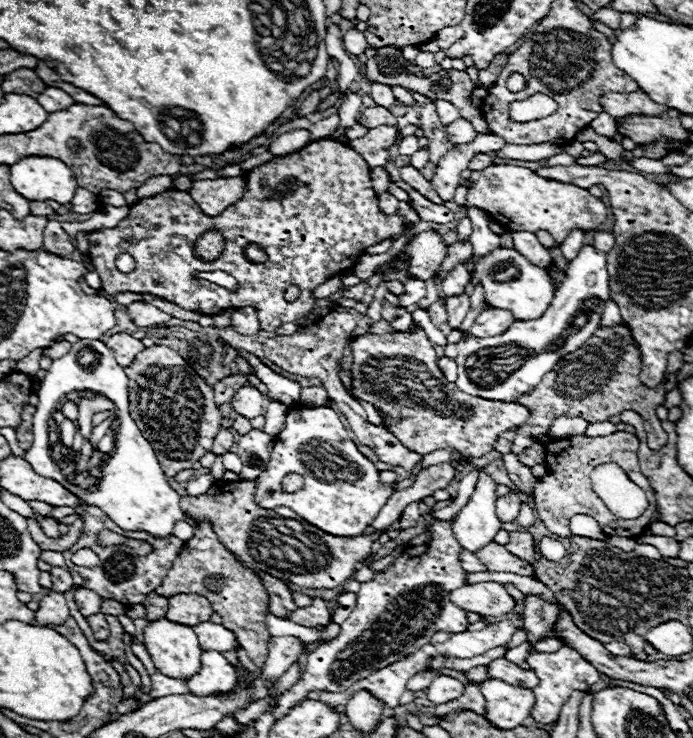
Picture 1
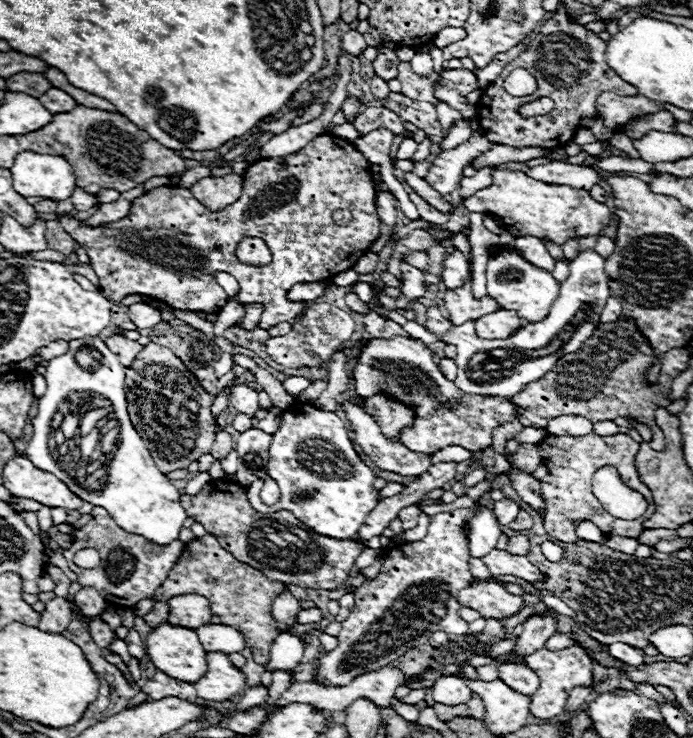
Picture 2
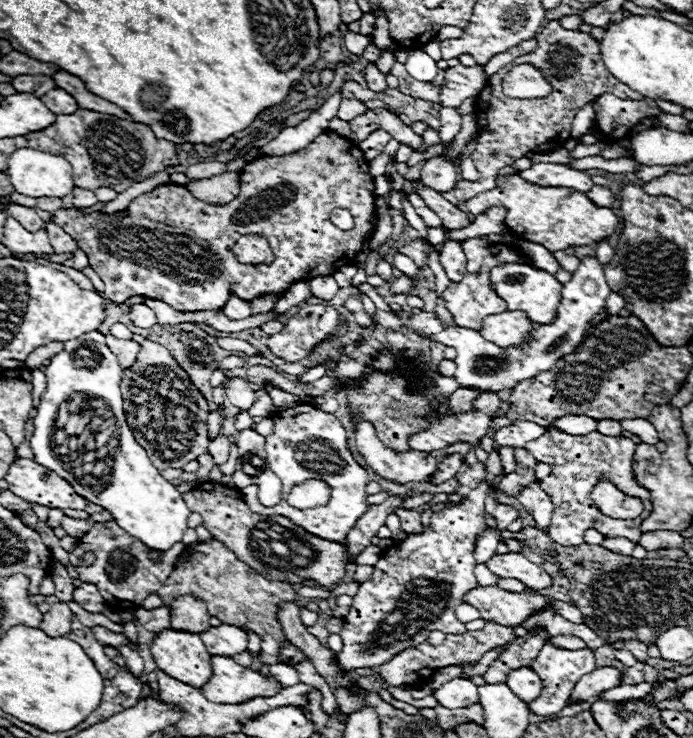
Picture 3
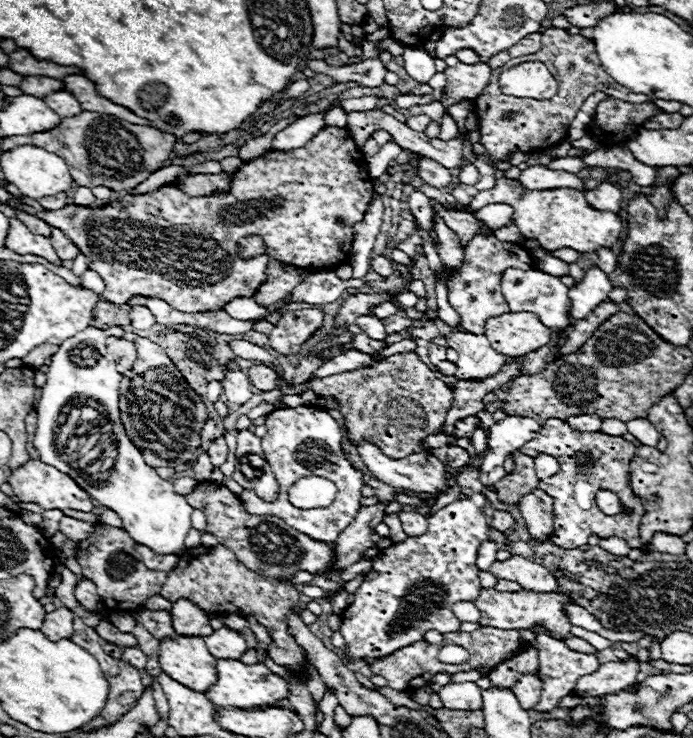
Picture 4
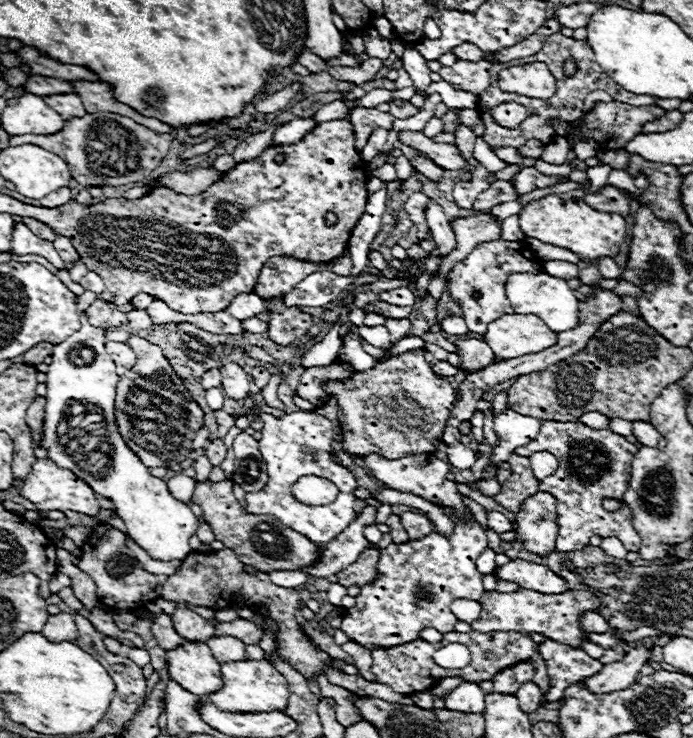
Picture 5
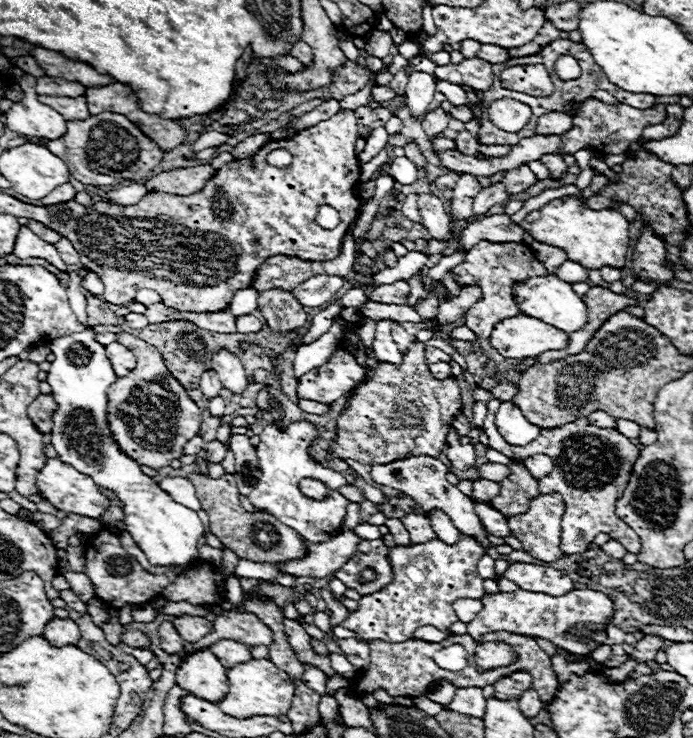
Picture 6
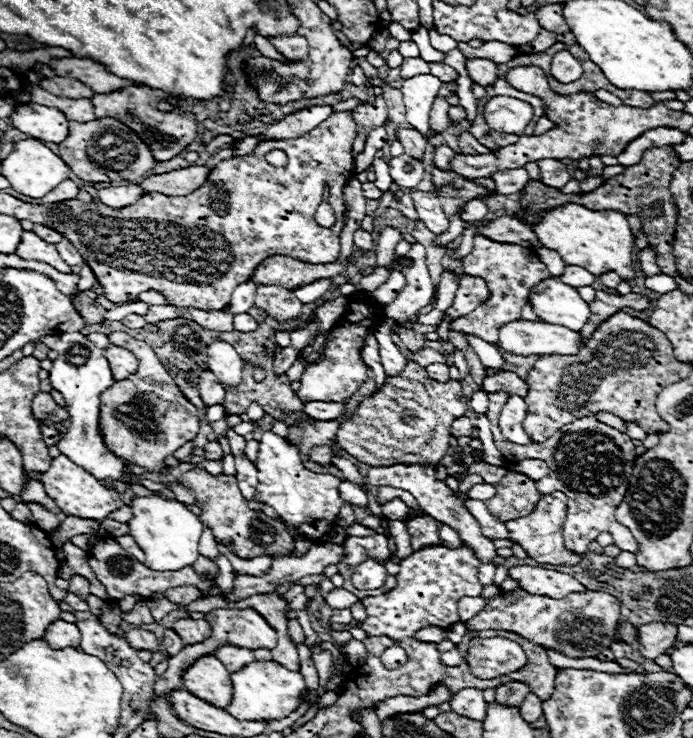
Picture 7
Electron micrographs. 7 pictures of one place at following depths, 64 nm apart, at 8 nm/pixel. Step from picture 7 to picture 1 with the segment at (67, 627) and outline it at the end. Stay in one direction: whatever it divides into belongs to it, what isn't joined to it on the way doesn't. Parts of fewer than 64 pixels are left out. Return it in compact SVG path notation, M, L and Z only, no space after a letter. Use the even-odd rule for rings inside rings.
M48 590L48 594L38 604L40 604L40 608L36 612L36 620L40 626L62 624L70 616L68 606L66 606L66 598L60 592Z

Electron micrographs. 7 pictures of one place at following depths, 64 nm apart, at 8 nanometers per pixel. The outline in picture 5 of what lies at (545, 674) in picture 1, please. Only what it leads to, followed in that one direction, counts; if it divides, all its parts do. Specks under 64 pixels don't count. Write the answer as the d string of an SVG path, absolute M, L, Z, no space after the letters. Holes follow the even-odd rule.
M544 638L544 642L538 644L538 650L548 666L548 678L552 678L548 694L542 696L542 704L560 700L572 682L580 682L582 678L593 676L602 669L600 660L594 660L586 652L574 650L550 638Z

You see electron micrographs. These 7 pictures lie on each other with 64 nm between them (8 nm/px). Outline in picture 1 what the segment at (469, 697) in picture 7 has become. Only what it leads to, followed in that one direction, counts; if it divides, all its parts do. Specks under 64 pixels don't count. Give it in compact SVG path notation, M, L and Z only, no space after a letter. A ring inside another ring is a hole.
M436 676L430 686L426 688L426 698L434 704L444 704L448 700L454 700L462 694L464 684L452 676Z

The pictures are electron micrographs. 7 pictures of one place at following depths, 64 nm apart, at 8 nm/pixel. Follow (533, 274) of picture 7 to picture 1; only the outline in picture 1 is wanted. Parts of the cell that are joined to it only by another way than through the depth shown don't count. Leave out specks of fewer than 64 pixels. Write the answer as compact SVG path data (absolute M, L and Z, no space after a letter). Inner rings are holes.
M460 294L460 296L454 296L454 298L446 298L444 300L444 308L446 308L446 318L448 318L448 324L452 328L458 328L470 308L470 298L466 294Z

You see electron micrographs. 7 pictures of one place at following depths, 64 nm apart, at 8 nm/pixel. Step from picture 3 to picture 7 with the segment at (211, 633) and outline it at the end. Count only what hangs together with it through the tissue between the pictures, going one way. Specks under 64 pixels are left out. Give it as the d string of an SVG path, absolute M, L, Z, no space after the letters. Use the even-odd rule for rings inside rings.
M222 644L216 652L216 658L220 658L220 662L224 662L224 666L230 672L240 670L244 664L254 660L254 652L248 648L240 648L240 646L232 646L232 644Z

